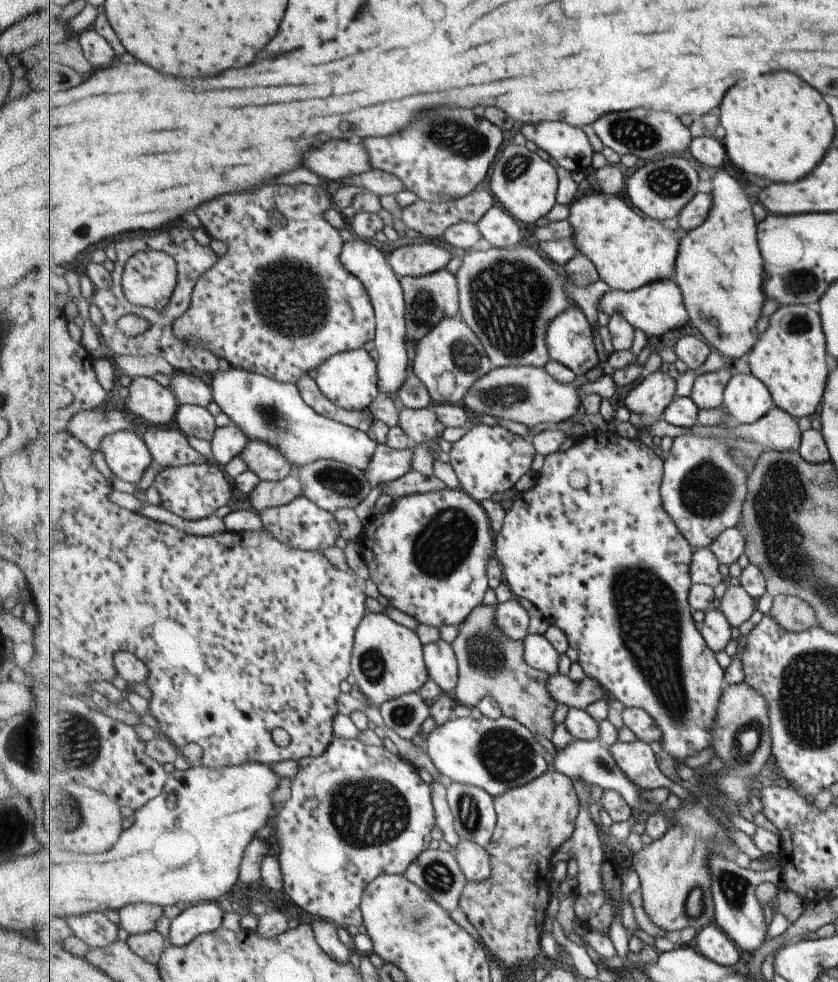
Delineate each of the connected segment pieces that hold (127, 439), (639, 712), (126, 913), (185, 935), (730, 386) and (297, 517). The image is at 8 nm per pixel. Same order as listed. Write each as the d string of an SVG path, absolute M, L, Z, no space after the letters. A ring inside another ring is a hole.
M133 431L107 435L100 450L110 470L128 483L141 482L149 466L154 466L154 456L146 441Z
M627 706L623 710L622 718L623 723L642 741L649 744L661 744L664 741L663 729L644 708Z
M151 903L130 904L118 913L119 926L131 936L140 935L156 930L157 923L163 916L163 907Z
M217 901L192 905L172 920L169 944L182 947L202 934L215 932L221 928L223 918L225 912L221 910Z
M753 372L733 375L727 383L724 407L739 423L757 423L775 406L770 388Z
M305 496L296 498L282 507L264 509L259 514L267 531L283 544L296 549L323 553L335 547L337 540L342 537L341 525L337 517Z

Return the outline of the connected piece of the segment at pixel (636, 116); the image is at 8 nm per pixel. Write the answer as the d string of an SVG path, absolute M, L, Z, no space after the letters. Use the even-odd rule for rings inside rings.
M645 108L631 112L617 112L611 116L603 116L592 124L604 147L612 148L621 154L634 154L643 160L655 160L659 154L682 155L690 152L692 140L695 138L690 127L685 126L676 114L667 112L649 112Z

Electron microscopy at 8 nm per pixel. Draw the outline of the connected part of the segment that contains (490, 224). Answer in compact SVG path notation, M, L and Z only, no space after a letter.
M501 205L491 208L477 225L493 247L514 248L523 240L522 224Z

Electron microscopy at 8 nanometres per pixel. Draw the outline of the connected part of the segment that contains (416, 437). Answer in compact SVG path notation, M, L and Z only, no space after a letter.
M405 406L399 413L399 426L410 436L411 442L419 445L440 440L446 427L435 414L434 406L424 409Z

